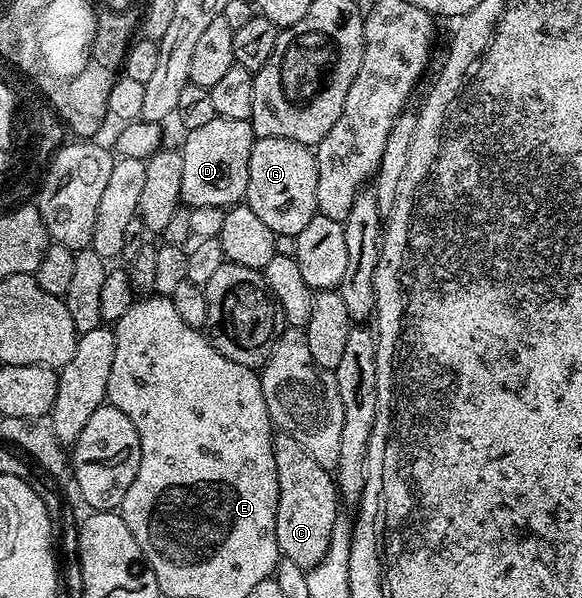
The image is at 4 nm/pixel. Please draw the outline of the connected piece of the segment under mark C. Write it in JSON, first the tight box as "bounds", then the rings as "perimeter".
{"bounds":[274,433,341,570],"perimeter":[[[280,433],[274,437],[276,479],[279,483],[279,500],[276,508],[276,542],[282,557],[308,570],[326,555],[334,524],[339,521],[337,508],[341,506],[334,475],[316,463],[306,449],[293,437]]]}

